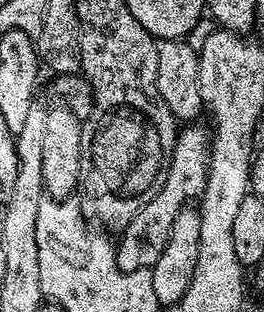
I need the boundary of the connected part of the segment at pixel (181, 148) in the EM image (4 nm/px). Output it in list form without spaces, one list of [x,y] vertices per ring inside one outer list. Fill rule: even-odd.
[[[197,125],[182,126],[177,132],[175,149],[171,157],[171,165],[167,169],[167,181],[163,181],[163,189],[159,189],[159,193],[155,193],[155,197],[151,197],[151,201],[147,201],[147,205],[143,205],[143,209],[139,209],[139,213],[135,213],[135,217],[131,217],[131,221],[125,227],[125,230],[120,232],[118,239],[121,240],[116,240],[117,264],[121,271],[134,271],[159,261],[159,253],[163,253],[163,245],[167,245],[167,237],[171,233],[171,225],[175,225],[175,217],[179,217],[179,213],[190,201],[197,201],[201,198],[205,182],[209,176],[209,140],[211,131],[208,126],[193,126]]]

